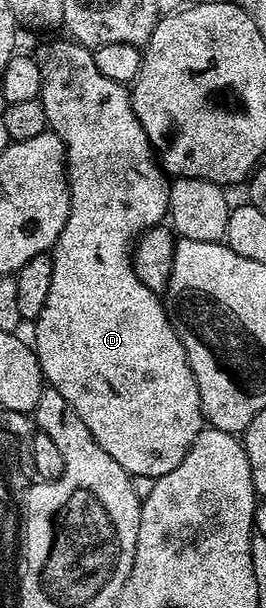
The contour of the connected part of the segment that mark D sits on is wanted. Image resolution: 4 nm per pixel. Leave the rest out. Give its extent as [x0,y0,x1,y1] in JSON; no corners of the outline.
[33,39,205,478]

